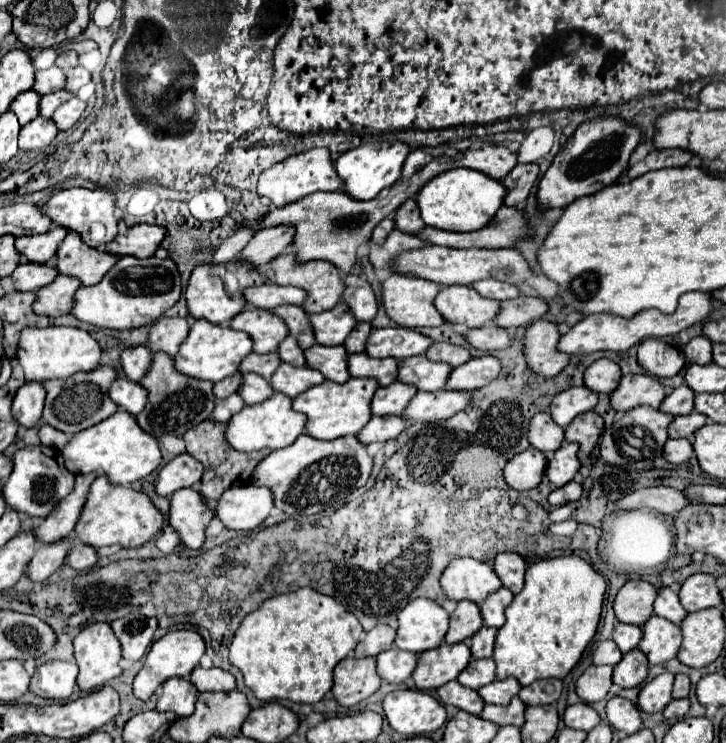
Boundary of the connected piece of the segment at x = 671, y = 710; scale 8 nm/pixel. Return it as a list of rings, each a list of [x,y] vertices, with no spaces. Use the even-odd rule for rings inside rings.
[[[684,698],[684,700],[672,700],[672,702],[664,708],[662,716],[664,716],[666,720],[680,720],[680,718],[686,716],[688,710],[690,710],[690,700],[688,700],[688,698]]]

